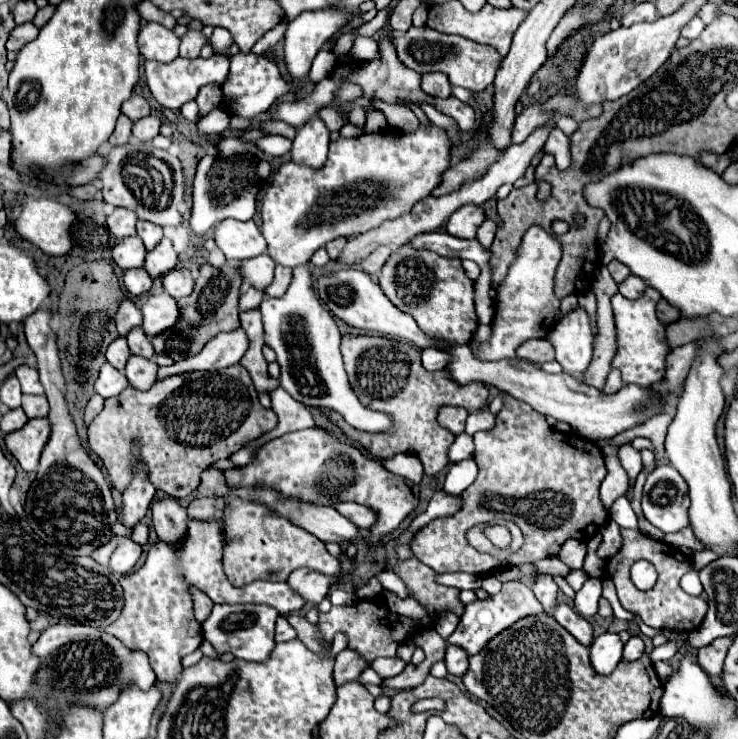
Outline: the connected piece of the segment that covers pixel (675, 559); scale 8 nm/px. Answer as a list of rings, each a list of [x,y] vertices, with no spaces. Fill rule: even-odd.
[[[621,530],[623,534],[623,548],[605,562],[605,570],[607,574],[613,578],[615,588],[617,588],[617,598],[621,602],[621,606],[629,612],[635,612],[641,616],[641,620],[655,628],[655,630],[677,630],[677,632],[691,632],[693,628],[697,628],[707,612],[707,602],[701,596],[689,596],[687,592],[683,592],[683,588],[679,586],[679,580],[683,578],[683,574],[687,574],[689,570],[693,570],[693,562],[689,556],[681,554],[677,548],[673,548],[667,542],[659,542],[653,540],[645,534],[641,534],[639,530]],[[637,560],[649,560],[653,562],[653,566],[659,572],[659,580],[657,584],[647,590],[641,592],[629,578],[629,570]],[[693,618],[695,618],[695,626],[693,626]]]

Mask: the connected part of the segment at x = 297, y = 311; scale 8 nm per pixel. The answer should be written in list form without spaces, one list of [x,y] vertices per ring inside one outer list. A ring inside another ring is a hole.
[[[309,264],[293,270],[293,282],[281,298],[265,298],[259,306],[263,316],[265,346],[275,350],[277,364],[281,366],[281,388],[305,406],[327,406],[337,410],[347,424],[365,432],[379,432],[391,428],[391,418],[383,412],[363,408],[355,392],[347,384],[347,374],[341,360],[341,334],[333,316],[321,306],[313,282]]]

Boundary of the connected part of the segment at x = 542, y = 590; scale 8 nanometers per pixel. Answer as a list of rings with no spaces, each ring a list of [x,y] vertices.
[[[541,574],[533,586],[533,592],[535,592],[537,600],[543,604],[545,614],[553,614],[553,608],[557,606],[557,592],[559,592],[553,578],[549,574]]]

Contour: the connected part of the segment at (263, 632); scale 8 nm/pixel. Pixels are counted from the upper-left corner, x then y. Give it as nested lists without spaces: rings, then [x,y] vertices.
[[[215,604],[209,620],[203,622],[203,634],[217,654],[231,652],[235,658],[241,660],[263,662],[275,646],[273,634],[277,618],[279,612],[267,604]]]

